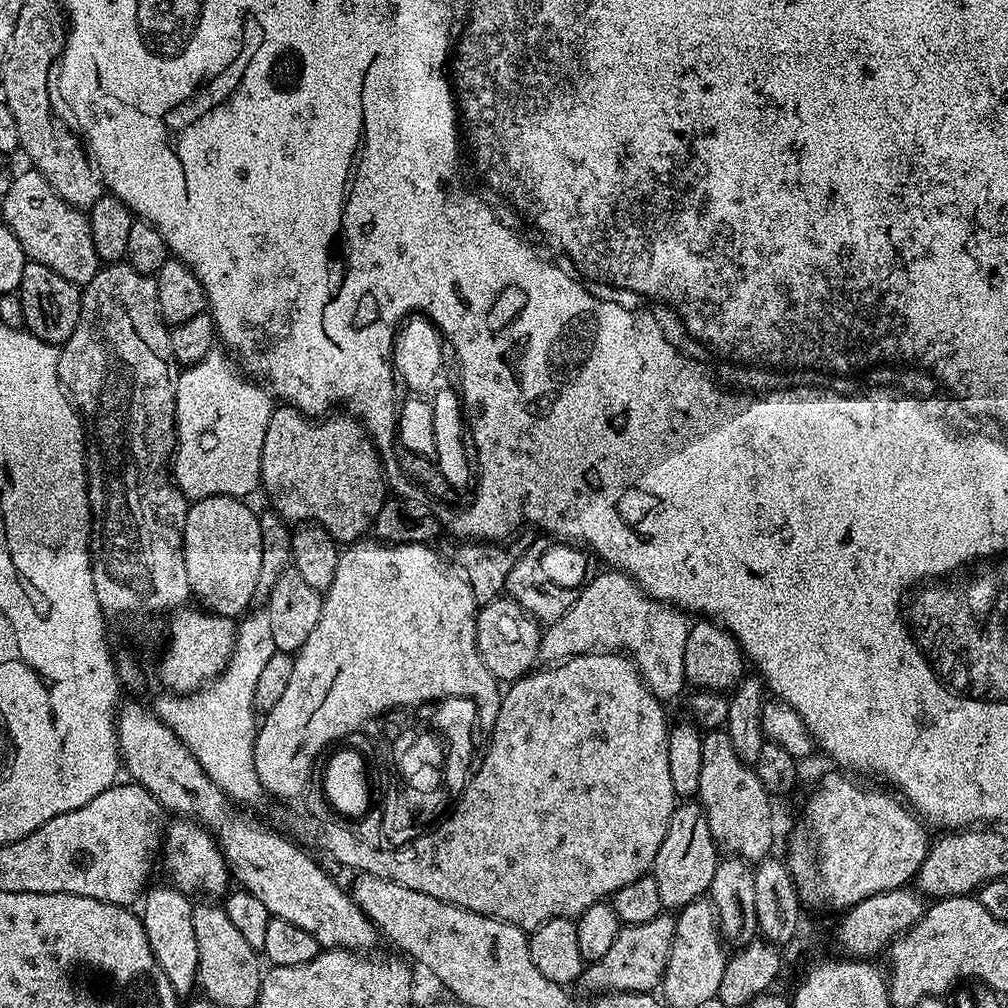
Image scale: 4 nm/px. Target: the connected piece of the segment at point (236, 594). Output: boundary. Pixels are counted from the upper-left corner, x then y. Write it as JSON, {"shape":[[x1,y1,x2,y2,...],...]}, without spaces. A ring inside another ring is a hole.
{"shape":[[205,496,189,507,186,518,184,557,188,587,191,595,195,599,197,596,207,611,218,616,240,618,249,611,248,604,253,603,254,590,258,586,258,570,262,570,262,534,258,530,260,517,244,504,247,503,235,496]]}

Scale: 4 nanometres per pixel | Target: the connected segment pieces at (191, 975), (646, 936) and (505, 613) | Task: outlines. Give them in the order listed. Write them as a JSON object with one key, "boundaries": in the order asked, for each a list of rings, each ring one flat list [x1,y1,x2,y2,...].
{"boundaries":[[[163,883,157,888,149,887,143,893,144,929,146,938,150,942,150,950,153,951,158,966,165,972,177,996,188,998,193,995,192,987,195,989,198,984,198,941,194,938,194,918,192,917,194,904,193,901,188,901,191,899,185,893,173,888,171,883]],[[661,914,650,922,641,924,625,924,614,938,610,950,602,954,602,958,591,961,580,977,579,987,589,988,595,994,611,994,613,992,651,992,661,987,666,970,666,962,670,958,670,946,674,942,677,917,672,914]],[[501,598,483,605,476,614,476,641,478,642,478,650,482,662,486,662,486,670,490,670,490,674,494,674,497,682,511,682,520,680,523,676,527,676,537,663,540,655,540,638,542,628,537,621,533,620,529,613,518,607,513,600]]]}

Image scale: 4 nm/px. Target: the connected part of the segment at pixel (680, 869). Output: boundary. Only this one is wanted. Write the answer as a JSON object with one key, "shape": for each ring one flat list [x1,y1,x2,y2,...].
{"shape":[[698,802,677,803,670,818,670,826,666,830,666,838,662,838,662,846,658,846,656,861,653,862,650,873,658,882,658,898,662,898,664,909,681,910,690,902,701,899,711,889,717,863,718,849,710,834,710,822,706,820,704,807]]}

